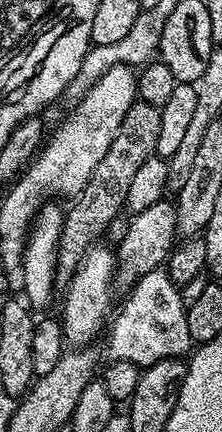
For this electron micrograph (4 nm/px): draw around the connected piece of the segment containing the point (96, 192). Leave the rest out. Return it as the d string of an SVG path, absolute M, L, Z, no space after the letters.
M141 101L134 102L132 109L128 109L128 117L124 117L122 128L118 130L116 141L112 141L112 149L108 149L108 153L104 153L104 161L100 161L100 165L96 165L96 173L92 173L88 185L84 185L82 192L71 202L74 204L71 205L70 211L68 207L65 212L60 241L58 242L58 256L56 257L56 265L58 266L56 279L59 284L69 283L78 264L84 261L90 248L101 240L98 238L101 237L102 231L109 229L110 222L118 214L123 214L128 197L128 185L132 185L132 177L136 173L136 169L140 169L140 165L144 165L144 161L148 161L148 157L156 152L156 137L160 137L161 112L161 107L156 105L148 105Z

